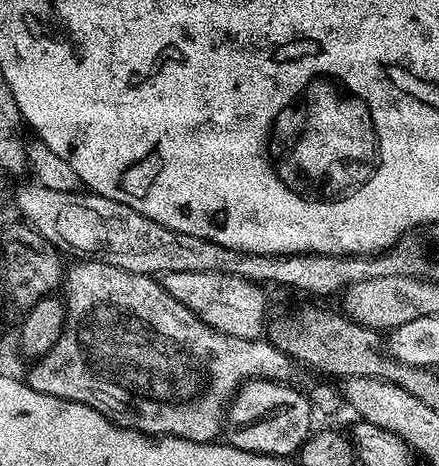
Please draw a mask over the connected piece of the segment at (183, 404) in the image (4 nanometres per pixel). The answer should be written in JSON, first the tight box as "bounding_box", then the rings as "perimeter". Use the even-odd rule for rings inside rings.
{"bounding_box":[27,258,291,444],"perimeter":[[[81,258],[73,269],[66,271],[63,276],[63,303],[65,306],[65,325],[61,331],[59,342],[49,351],[48,356],[42,356],[32,365],[27,375],[27,383],[39,394],[51,394],[55,398],[63,398],[80,404],[90,404],[92,408],[107,410],[110,417],[116,418],[125,428],[134,428],[137,432],[144,432],[150,436],[178,436],[191,442],[200,444],[214,443],[223,432],[223,415],[233,393],[245,383],[246,380],[275,380],[288,381],[291,361],[283,355],[268,339],[244,340],[223,334],[211,326],[207,326],[195,314],[191,314],[185,306],[175,302],[167,294],[162,285],[152,276],[131,274],[127,270],[119,270],[119,266],[107,266],[107,262]]]}

